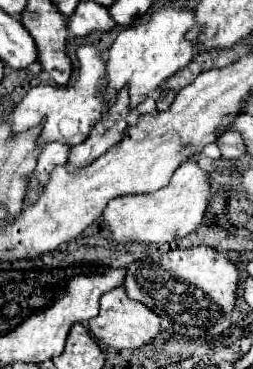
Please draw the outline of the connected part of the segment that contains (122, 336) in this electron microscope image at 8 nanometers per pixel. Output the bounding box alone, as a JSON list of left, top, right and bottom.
[89,287,161,349]

